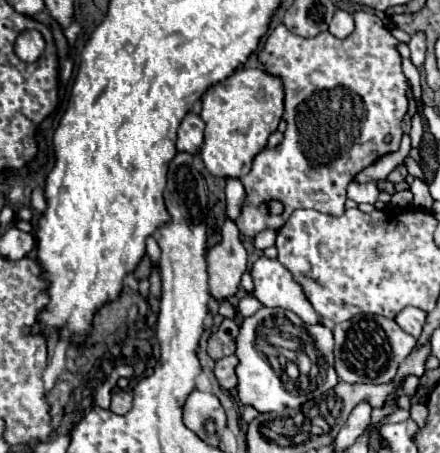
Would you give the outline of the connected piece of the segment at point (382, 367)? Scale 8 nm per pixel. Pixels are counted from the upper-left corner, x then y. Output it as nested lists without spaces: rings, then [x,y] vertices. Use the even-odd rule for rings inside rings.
[[[354,315],[334,327],[334,357],[336,373],[346,383],[382,385],[392,381],[396,367],[416,347],[416,339],[402,331],[394,319],[382,315]]]

